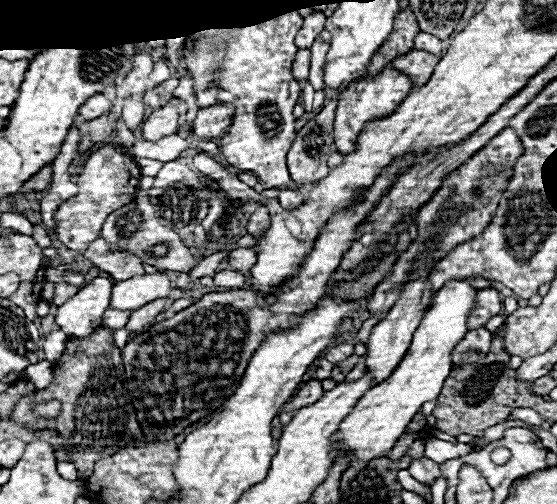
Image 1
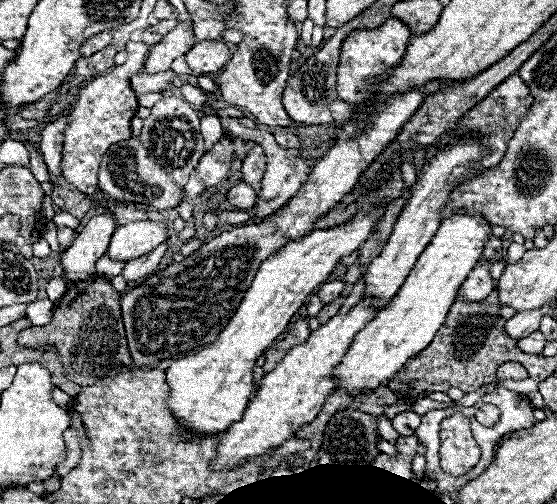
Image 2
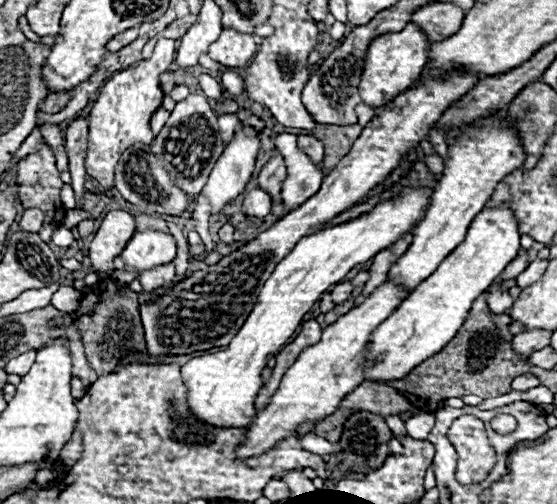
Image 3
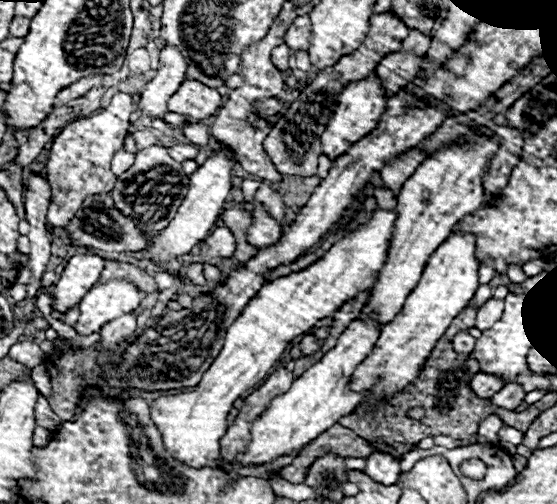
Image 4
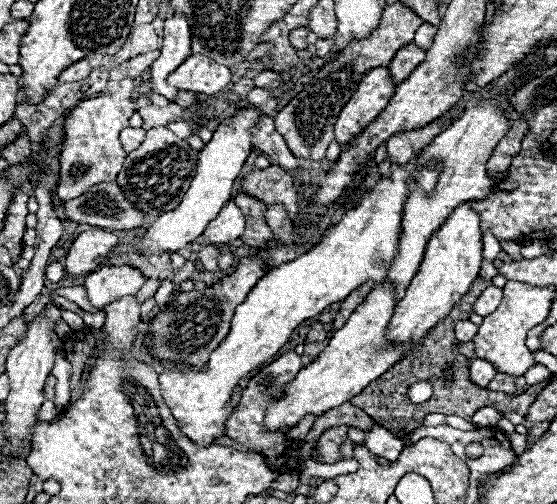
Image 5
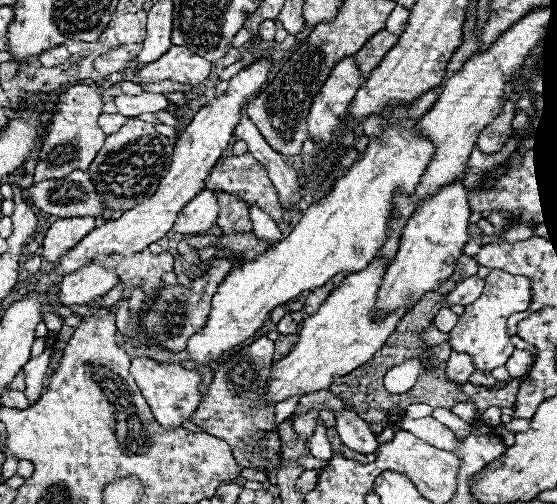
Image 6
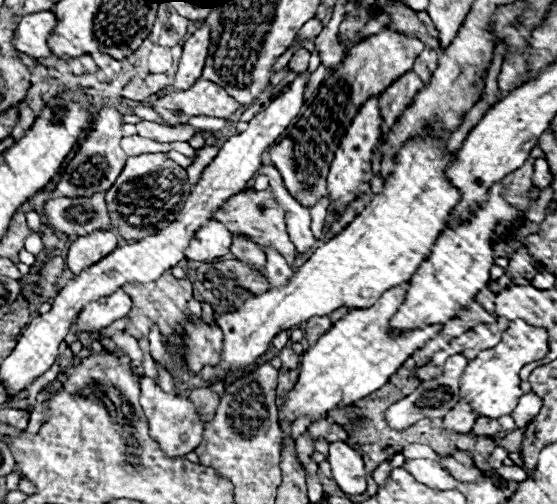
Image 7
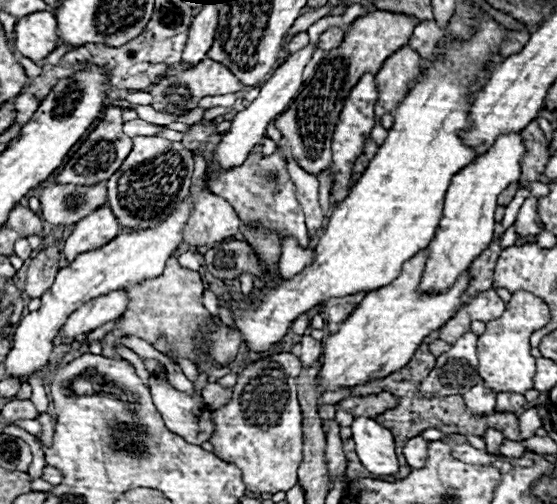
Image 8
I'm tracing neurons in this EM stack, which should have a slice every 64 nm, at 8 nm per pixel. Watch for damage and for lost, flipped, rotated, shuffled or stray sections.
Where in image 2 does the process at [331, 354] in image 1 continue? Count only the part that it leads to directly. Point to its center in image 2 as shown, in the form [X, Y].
[328, 291]

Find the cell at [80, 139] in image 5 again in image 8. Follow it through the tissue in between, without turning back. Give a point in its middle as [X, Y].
[96, 160]

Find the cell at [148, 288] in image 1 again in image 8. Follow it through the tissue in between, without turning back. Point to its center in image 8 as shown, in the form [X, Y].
[84, 320]

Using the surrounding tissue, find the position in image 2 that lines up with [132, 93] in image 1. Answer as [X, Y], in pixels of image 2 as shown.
[133, 29]

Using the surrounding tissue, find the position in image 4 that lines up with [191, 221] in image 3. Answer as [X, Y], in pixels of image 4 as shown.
[159, 258]

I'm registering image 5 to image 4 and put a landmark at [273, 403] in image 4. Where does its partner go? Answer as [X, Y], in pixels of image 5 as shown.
[282, 383]

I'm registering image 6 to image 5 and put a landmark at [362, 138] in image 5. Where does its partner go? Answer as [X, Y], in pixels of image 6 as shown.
[336, 126]

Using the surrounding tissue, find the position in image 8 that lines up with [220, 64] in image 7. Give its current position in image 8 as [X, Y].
[223, 47]

